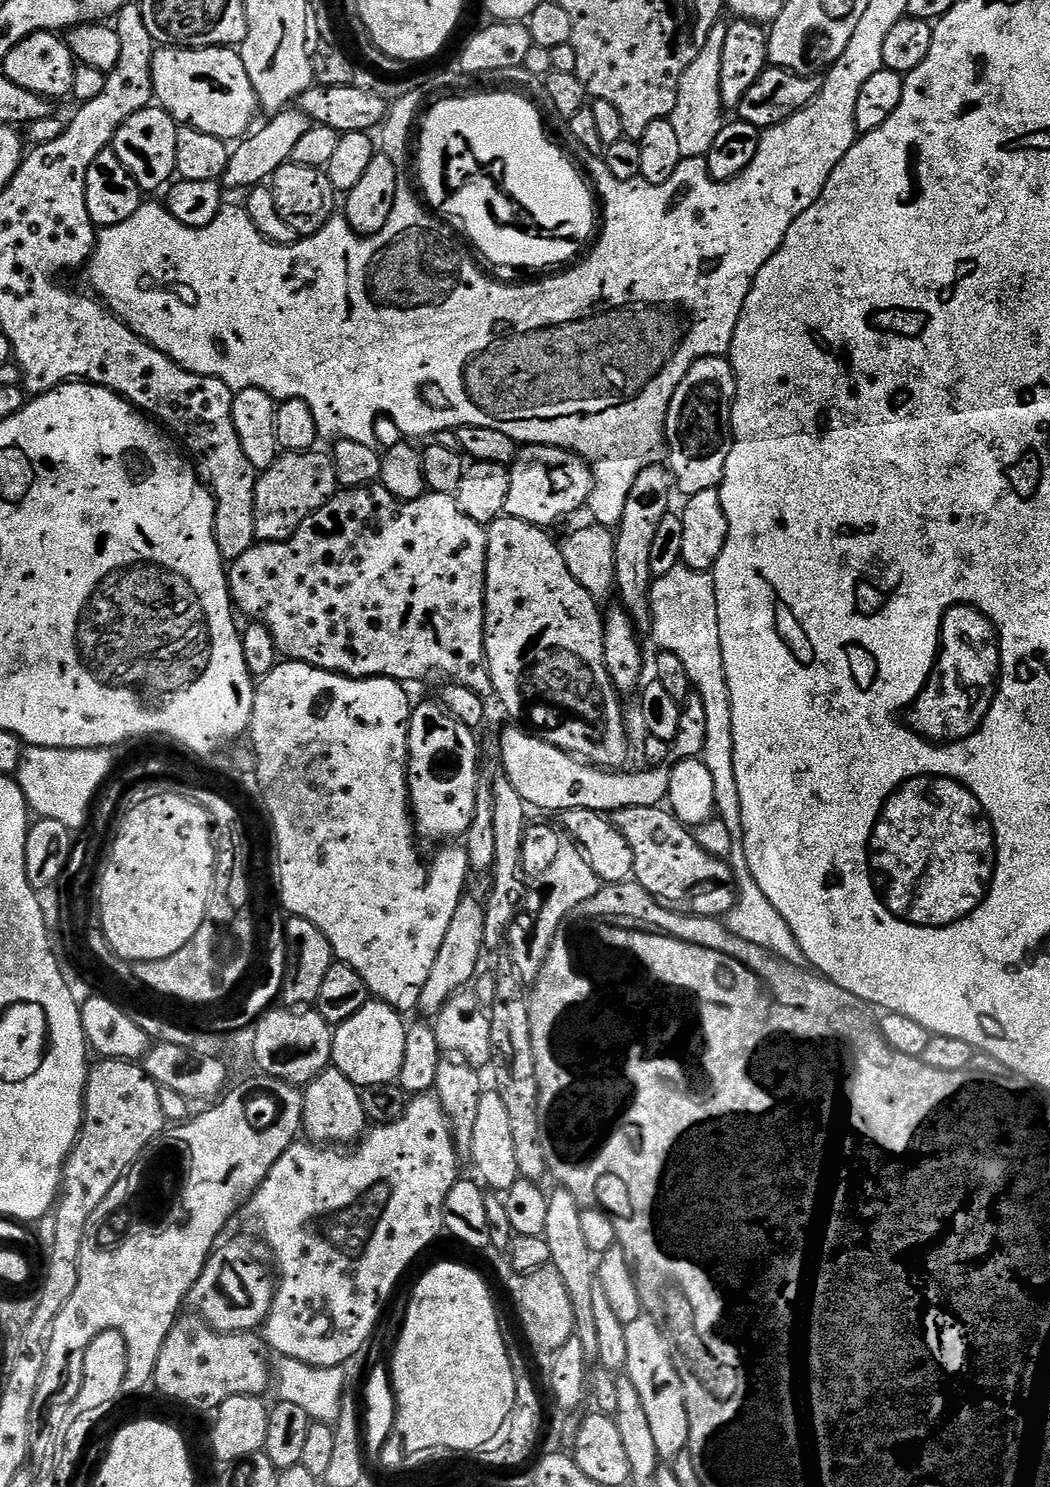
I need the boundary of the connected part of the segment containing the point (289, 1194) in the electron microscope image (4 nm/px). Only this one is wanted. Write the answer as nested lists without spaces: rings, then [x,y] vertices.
[[[432,1094],[417,1095],[405,1108],[398,1122],[373,1127],[351,1150],[341,1150],[336,1146],[317,1146],[312,1142],[297,1142],[290,1146],[290,1150],[286,1150],[286,1154],[282,1154],[282,1158],[278,1158],[278,1162],[274,1162],[270,1174],[262,1181],[260,1189],[252,1195],[252,1199],[244,1205],[242,1212],[243,1215],[248,1215],[253,1230],[264,1239],[265,1246],[276,1259],[274,1272],[278,1279],[274,1284],[272,1309],[262,1325],[262,1336],[267,1347],[271,1351],[273,1348],[277,1357],[289,1356],[306,1366],[316,1368],[341,1367],[347,1365],[347,1360],[354,1359],[367,1346],[368,1339],[375,1334],[376,1323],[384,1312],[384,1303],[391,1298],[396,1283],[403,1278],[404,1271],[435,1242],[436,1235],[444,1228],[446,1194],[450,1194],[458,1179],[456,1164],[458,1165],[458,1157],[456,1144],[452,1141],[452,1128],[440,1101]]]

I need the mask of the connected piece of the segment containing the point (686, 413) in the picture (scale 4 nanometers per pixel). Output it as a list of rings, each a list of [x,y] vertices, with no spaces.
[[[704,356],[696,360],[694,366],[682,378],[678,390],[674,390],[674,398],[668,407],[668,417],[664,420],[666,437],[667,467],[674,481],[674,488],[681,497],[687,498],[694,494],[702,494],[702,490],[719,489],[724,471],[726,458],[732,445],[732,401],[736,398],[736,376],[732,373],[731,363],[722,356]]]

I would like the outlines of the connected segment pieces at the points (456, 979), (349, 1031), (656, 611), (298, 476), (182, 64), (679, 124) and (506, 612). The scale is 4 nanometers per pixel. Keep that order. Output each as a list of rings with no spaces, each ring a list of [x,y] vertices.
[[[466,894],[458,902],[458,910],[454,910],[454,918],[450,922],[450,930],[446,930],[446,938],[442,938],[442,950],[438,950],[438,958],[434,958],[434,966],[430,970],[430,978],[426,978],[426,986],[422,986],[422,998],[419,1011],[425,1012],[428,1018],[435,1018],[446,1006],[455,992],[473,983],[480,964],[480,952],[484,943],[486,930],[486,904],[472,894]]]
[[[375,998],[369,999],[366,1006],[362,1006],[362,1010],[358,1010],[358,1014],[354,1014],[354,1018],[350,1018],[346,1022],[342,1022],[336,1029],[332,1038],[332,1063],[331,1067],[337,1068],[342,1074],[346,1074],[346,1078],[350,1078],[350,1082],[356,1085],[357,1088],[373,1088],[374,1086],[382,1086],[383,1084],[391,1084],[399,1081],[400,1071],[402,1070],[402,1054],[406,1054],[406,1020],[401,1013],[395,1008],[391,1008],[388,1004],[383,1004],[381,1000]]]
[[[691,568],[688,571],[688,580],[680,580],[680,584],[653,583],[650,635],[656,639],[657,649],[660,652],[674,654],[674,658],[679,658],[682,666],[686,666],[686,674],[690,674],[690,682],[695,695],[700,696],[705,704],[706,740],[702,759],[706,770],[710,770],[710,778],[714,778],[715,815],[726,824],[734,840],[730,855],[730,867],[732,875],[736,877],[736,904],[728,911],[726,927],[738,938],[742,938],[742,942],[754,942],[754,946],[758,946],[774,956],[779,956],[788,964],[805,967],[807,960],[804,951],[800,949],[794,938],[794,930],[790,930],[786,918],[782,918],[782,914],[778,914],[778,910],[774,910],[770,898],[766,898],[766,894],[762,894],[762,886],[758,886],[758,882],[754,882],[754,874],[750,872],[750,866],[746,860],[743,842],[744,831],[742,830],[742,798],[739,797],[738,778],[734,774],[734,714],[730,702],[730,686],[726,682],[726,666],[722,662],[722,638],[718,634],[718,598],[711,572],[699,572]]]
[[[321,450],[284,452],[274,466],[259,473],[254,494],[254,530],[257,541],[285,540],[314,514],[329,498],[336,495],[336,462]]]
[[[232,46],[222,48],[157,47],[152,53],[152,90],[155,103],[165,108],[176,119],[177,125],[202,130],[202,134],[214,134],[214,138],[225,142],[236,142],[249,135],[253,127],[252,119],[255,118],[256,112],[258,113],[250,74],[246,74],[246,66],[242,62],[239,51]]]
[[[721,22],[710,30],[710,38],[706,38],[706,46],[702,46],[702,54],[690,62],[690,70],[682,74],[682,82],[678,86],[678,102],[670,117],[681,157],[707,157],[710,146],[714,146],[714,138],[724,129],[725,113],[720,103],[720,83],[722,82],[722,45],[726,43],[728,24]]]
[[[499,516],[487,525],[488,529],[488,557],[486,558],[486,594],[484,595],[484,649],[488,659],[488,673],[492,679],[492,690],[495,699],[504,703],[504,708],[513,716],[517,725],[523,726],[532,735],[545,740],[550,746],[558,746],[558,750],[569,752],[595,767],[605,770],[620,770],[630,756],[628,744],[628,725],[626,723],[626,708],[620,705],[621,693],[612,684],[610,674],[606,670],[604,661],[604,616],[598,601],[579,585],[563,560],[563,554],[548,537],[545,529],[537,524],[522,522],[513,516]]]

